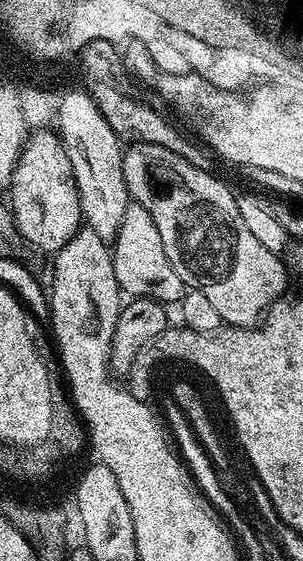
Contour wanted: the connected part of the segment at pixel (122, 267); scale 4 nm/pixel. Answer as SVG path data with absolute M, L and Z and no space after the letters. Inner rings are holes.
M130 203L126 215L122 215L122 227L118 227L111 246L114 275L120 284L121 294L132 299L147 299L161 303L179 303L184 300L184 280L174 271L170 259L166 259L166 247L162 247L162 235L154 227L154 219L146 207ZM129 293L129 294L128 294Z

